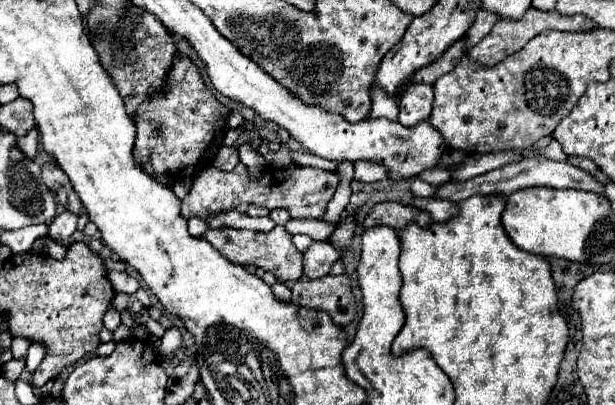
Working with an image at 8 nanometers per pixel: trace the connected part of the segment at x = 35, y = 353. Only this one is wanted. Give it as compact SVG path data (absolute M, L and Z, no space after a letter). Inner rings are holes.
M33 343L31 347L29 347L29 355L27 355L27 363L25 363L25 367L33 373L37 367L35 367L35 361L41 361L45 357L45 347L43 345L39 345L39 343Z

